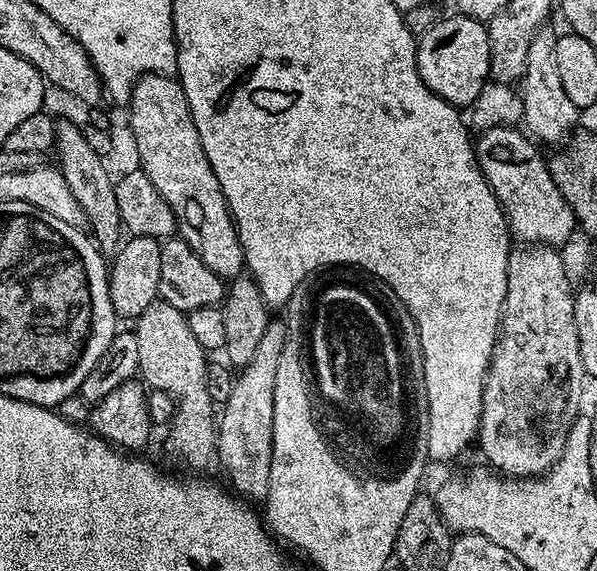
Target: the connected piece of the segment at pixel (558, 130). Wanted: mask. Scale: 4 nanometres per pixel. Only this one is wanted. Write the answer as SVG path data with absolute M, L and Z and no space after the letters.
M548 28L538 30L531 40L531 48L527 48L525 75L521 77L519 83L519 93L523 104L521 113L523 126L538 143L557 142L561 137L564 139L578 125L576 124L579 117L578 108L575 104L571 104L571 100L567 100L567 92L563 92L559 71L555 68L555 44L558 37L558 31L548 30Z

